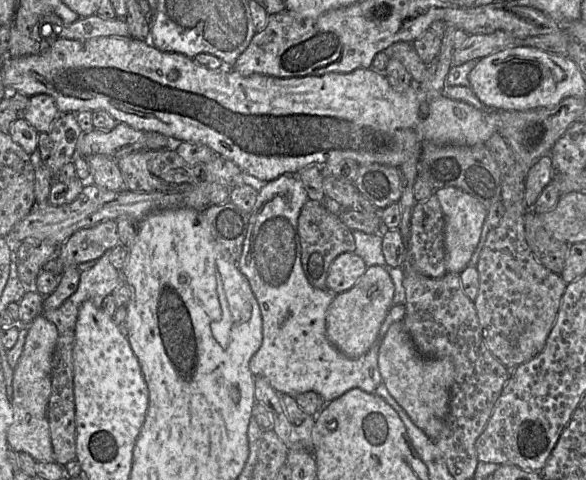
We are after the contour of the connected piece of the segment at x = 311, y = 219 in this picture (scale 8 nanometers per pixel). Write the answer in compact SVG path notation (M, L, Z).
M308 199L300 211L298 233L304 274L313 287L326 290L328 270L333 260L342 253L355 251L352 231L321 202Z

